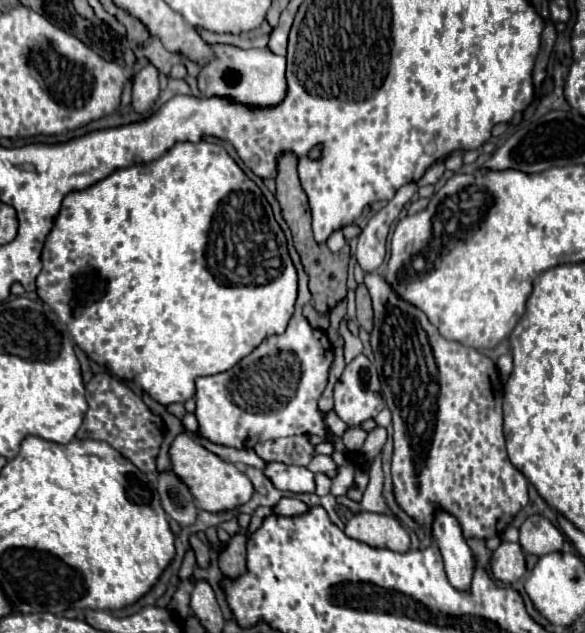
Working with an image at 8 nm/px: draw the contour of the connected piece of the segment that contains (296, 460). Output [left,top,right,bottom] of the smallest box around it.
[254,436,314,466]

